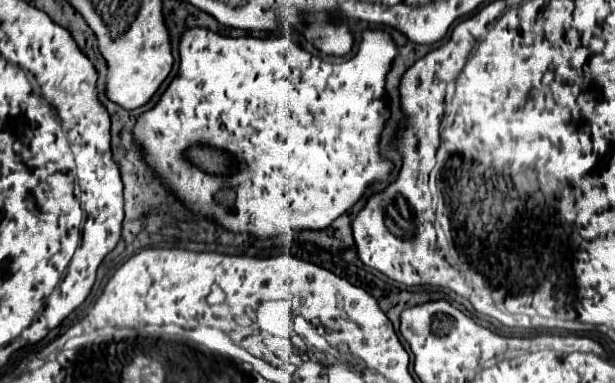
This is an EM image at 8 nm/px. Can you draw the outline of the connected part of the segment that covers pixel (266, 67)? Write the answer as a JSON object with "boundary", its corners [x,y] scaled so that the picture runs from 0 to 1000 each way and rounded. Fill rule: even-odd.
{"boundary":[[[312,73],[312,78],[302,78],[299,94],[296,94],[296,104],[293,104],[293,188],[289,188],[289,198],[276,214],[276,225],[263,245],[260,266],[247,287],[234,292],[224,308],[224,319],[218,329],[218,350],[234,376],[237,423],[244,433],[250,433],[250,444],[257,449],[257,460],[263,465],[263,475],[273,480],[315,554],[345,564],[364,595],[371,595],[377,606],[410,606],[416,621],[439,621],[439,616],[468,611],[475,601],[491,601],[491,595],[524,601],[524,595],[533,595],[540,585],[540,574],[546,574],[566,543],[572,543],[589,517],[589,507],[592,507],[592,496],[598,491],[602,475],[624,465],[637,444],[637,428],[628,423],[618,407],[618,397],[615,397],[615,360],[618,360],[618,345],[624,334],[628,308],[631,308],[624,209],[628,209],[628,193],[634,183],[634,162],[641,157],[641,146],[644,146],[644,120],[641,120],[637,99],[631,89],[624,89],[624,84],[618,84],[618,78],[598,78],[598,84],[592,84],[592,99],[585,110],[585,125],[582,125],[582,136],[569,157],[553,162],[553,167],[533,167],[533,162],[524,162],[520,151],[511,151],[507,141],[494,136],[475,104],[470,89],[449,94],[449,99],[400,94],[389,97],[384,104],[382,97],[348,89],[348,84],[332,78],[332,73]],[[328,371],[345,376],[351,386],[364,386],[374,402],[380,402],[384,413],[393,413],[397,418],[397,444],[390,454],[377,460],[377,465],[358,465],[358,460],[338,460],[328,444],[322,444],[322,439],[309,433],[306,423],[299,423],[296,418],[296,397],[306,381],[328,376]],[[374,491],[384,496],[384,520],[379,538],[366,540],[358,535],[354,517],[351,517],[354,501]]]}

